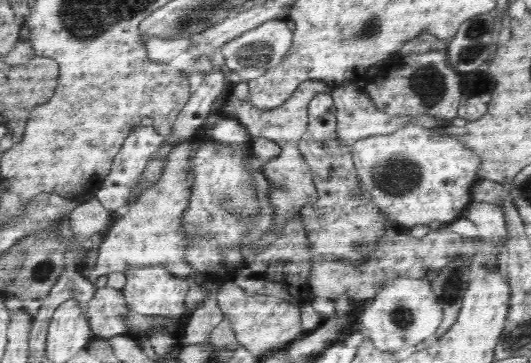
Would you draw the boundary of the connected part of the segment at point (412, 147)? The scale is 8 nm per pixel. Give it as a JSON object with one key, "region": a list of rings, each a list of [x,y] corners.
{"region":[[[408,125],[389,135],[359,139],[351,147],[351,153],[354,168],[369,198],[402,231],[408,231],[416,224],[429,224],[437,220],[450,224],[451,220],[457,220],[473,202],[470,195],[471,185],[480,180],[477,170],[481,170],[481,161],[477,154],[452,135],[437,135],[431,129],[423,129],[417,125]]]}

